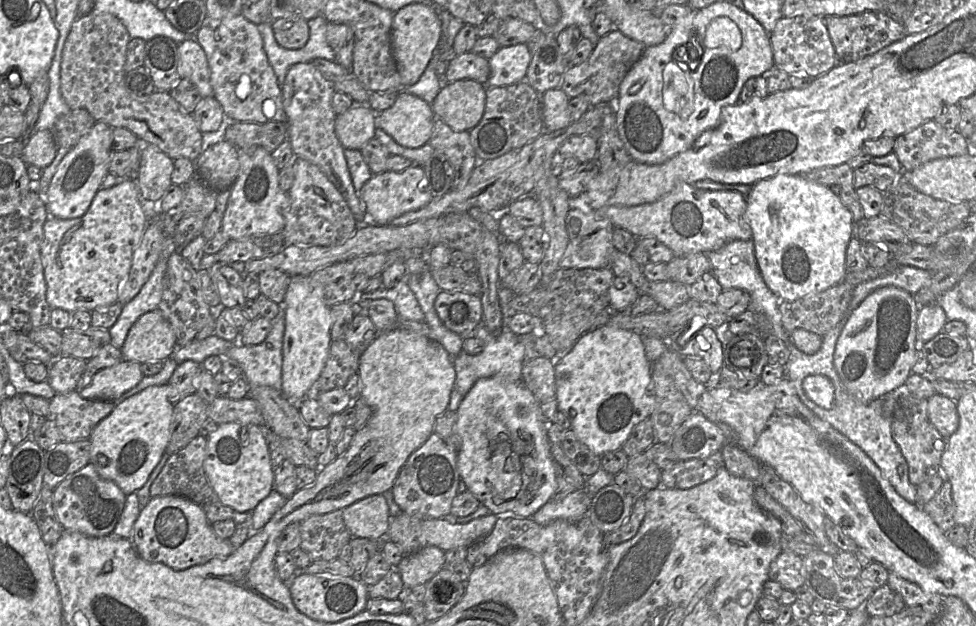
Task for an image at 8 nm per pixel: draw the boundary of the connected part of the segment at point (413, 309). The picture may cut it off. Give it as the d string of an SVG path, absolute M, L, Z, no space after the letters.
M399 281L394 288L381 287L365 294L358 294L357 299L386 299L394 304L401 320L422 322L425 315L410 287L405 281Z

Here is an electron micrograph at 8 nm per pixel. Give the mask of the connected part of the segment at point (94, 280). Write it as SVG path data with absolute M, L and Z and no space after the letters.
M118 180L111 188L98 190L83 216L73 219L50 216L46 220L41 258L47 285L46 300L52 309L70 313L93 311L118 301L129 276L133 254L150 221L136 182Z

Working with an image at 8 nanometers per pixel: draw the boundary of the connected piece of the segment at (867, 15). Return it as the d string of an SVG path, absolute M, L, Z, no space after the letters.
M866 11L849 16L824 18L839 64L857 62L908 35L903 23L885 12Z

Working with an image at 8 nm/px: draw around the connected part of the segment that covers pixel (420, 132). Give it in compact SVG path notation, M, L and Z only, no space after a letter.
M406 91L398 93L395 103L390 108L373 112L376 127L383 129L406 148L419 148L427 144L431 138L434 121L437 119L429 103Z

